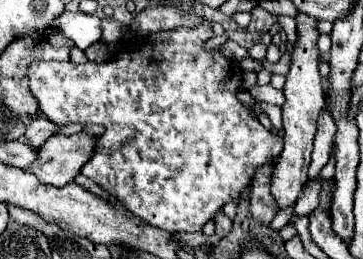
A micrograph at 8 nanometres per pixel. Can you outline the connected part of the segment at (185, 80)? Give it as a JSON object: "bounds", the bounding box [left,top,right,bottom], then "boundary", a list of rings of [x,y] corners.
{"bounds":[27,20,283,232],"boundary":[[[203,20],[199,26],[195,28],[187,28],[187,26],[179,26],[173,30],[159,30],[155,34],[149,34],[149,38],[135,42],[133,46],[123,46],[113,58],[95,64],[95,62],[87,62],[87,64],[73,64],[73,62],[31,62],[29,70],[27,70],[27,78],[29,78],[29,90],[31,94],[37,98],[39,102],[39,110],[43,112],[43,116],[47,120],[51,120],[55,126],[67,126],[67,124],[99,124],[105,128],[103,136],[97,138],[95,150],[89,158],[89,162],[85,162],[85,166],[81,168],[81,174],[91,178],[95,184],[99,184],[101,188],[105,188],[111,196],[117,196],[119,202],[131,210],[135,216],[143,218],[145,222],[149,222],[151,226],[159,226],[163,230],[169,232],[199,232],[203,228],[205,222],[213,220],[217,216],[217,212],[227,204],[227,202],[241,202],[241,194],[245,188],[251,186],[257,170],[261,166],[265,166],[267,162],[275,162],[283,150],[283,138],[275,138],[269,130],[265,130],[261,126],[261,122],[255,118],[253,110],[247,108],[239,98],[239,90],[243,86],[243,72],[239,68],[239,64],[231,58],[227,58],[221,48],[207,48],[205,44],[213,38],[213,30],[211,30],[211,22]]]}

